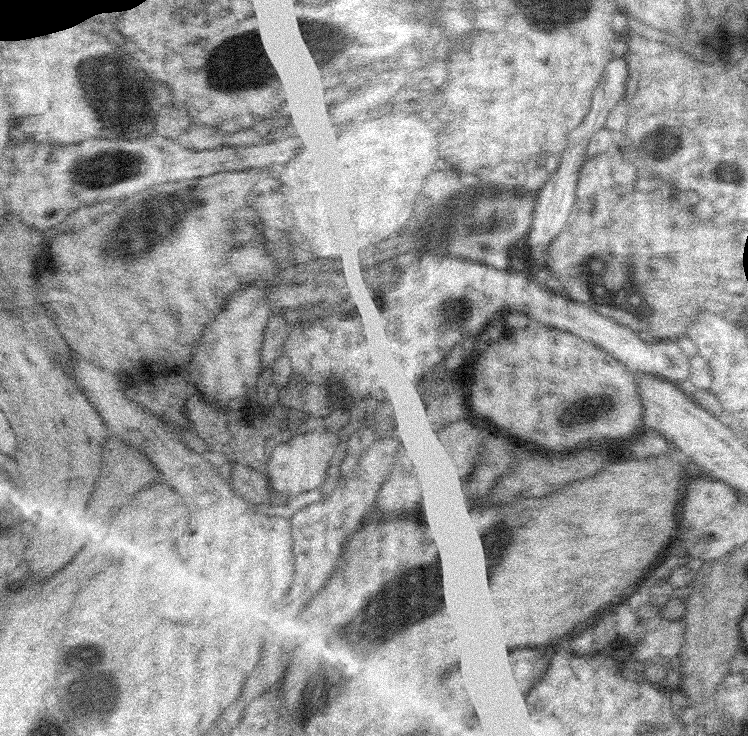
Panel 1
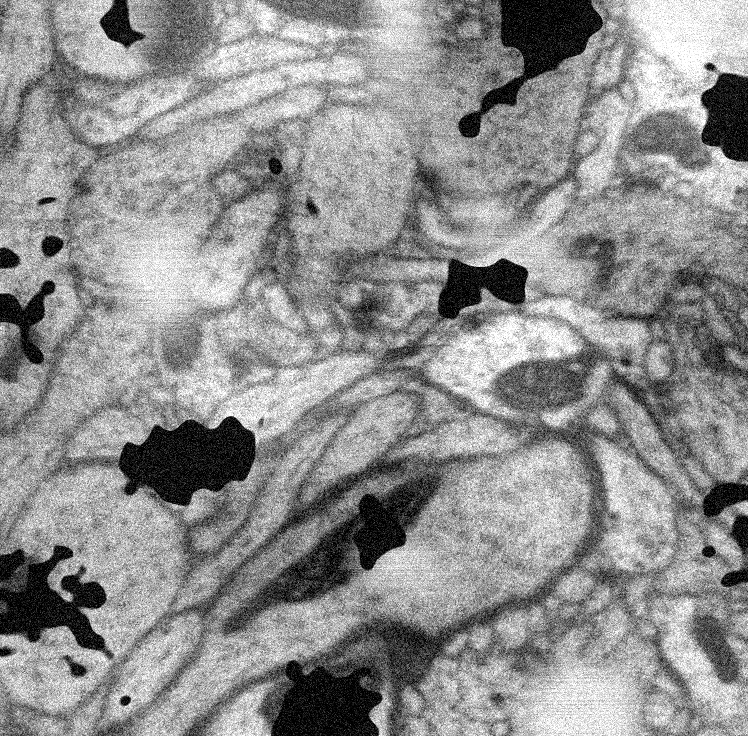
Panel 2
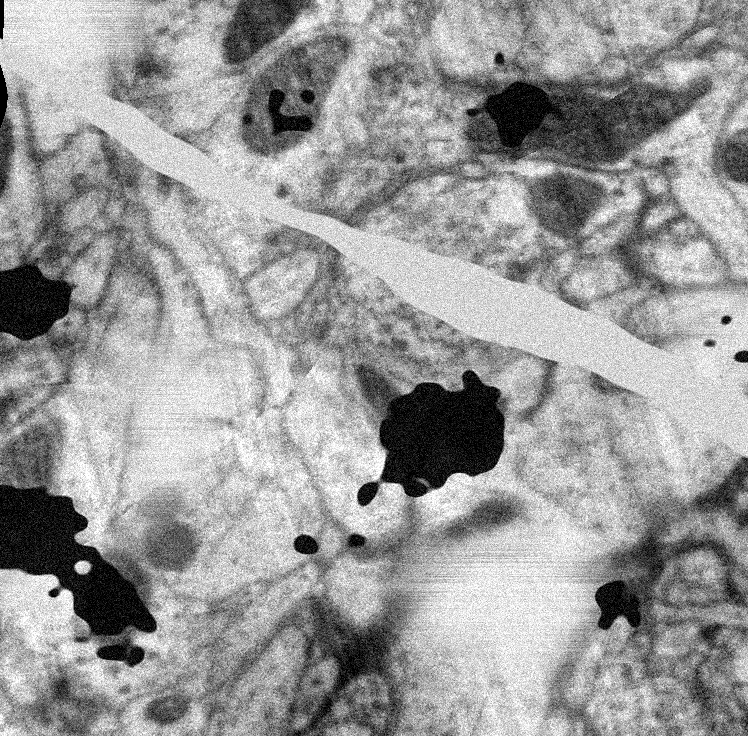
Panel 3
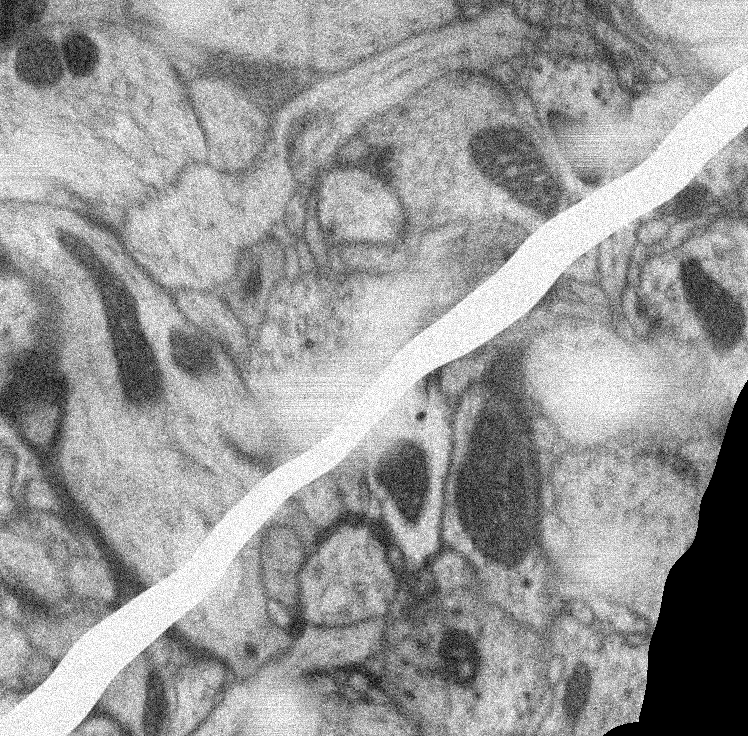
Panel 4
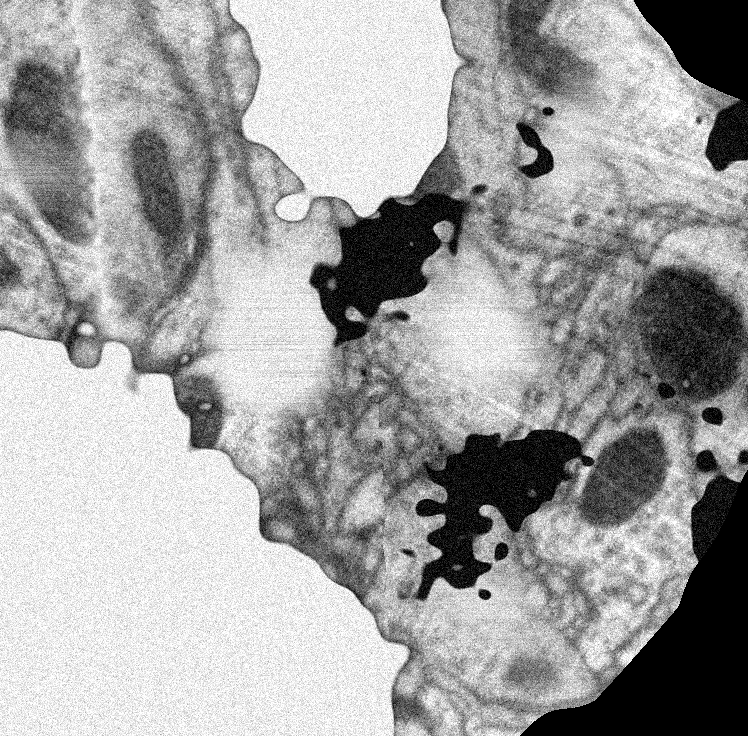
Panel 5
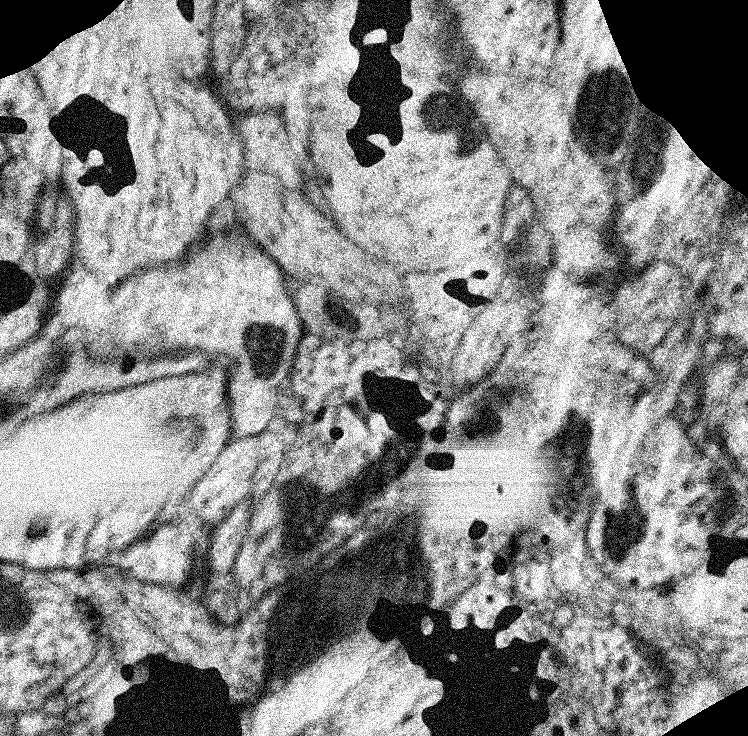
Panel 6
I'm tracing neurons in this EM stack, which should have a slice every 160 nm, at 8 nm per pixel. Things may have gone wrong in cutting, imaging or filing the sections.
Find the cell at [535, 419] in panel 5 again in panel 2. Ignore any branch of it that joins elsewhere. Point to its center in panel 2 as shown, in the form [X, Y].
[144, 211]

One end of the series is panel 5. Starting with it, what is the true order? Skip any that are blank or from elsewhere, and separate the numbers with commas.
5, 2, 1, 4, 3, 6

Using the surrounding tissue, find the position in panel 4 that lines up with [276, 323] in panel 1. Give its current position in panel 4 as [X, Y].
[400, 273]

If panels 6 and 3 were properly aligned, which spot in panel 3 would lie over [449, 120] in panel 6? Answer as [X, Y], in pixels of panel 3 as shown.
[168, 534]

